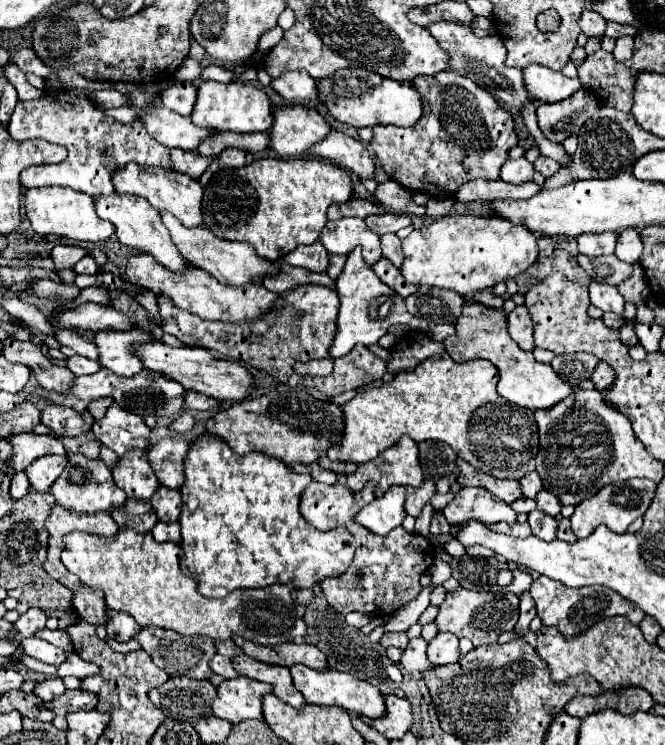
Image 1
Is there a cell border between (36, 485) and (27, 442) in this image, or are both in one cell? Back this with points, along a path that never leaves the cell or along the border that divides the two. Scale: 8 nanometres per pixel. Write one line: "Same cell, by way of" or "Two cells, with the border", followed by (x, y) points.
Two cells, with the border (25, 472), (25, 469), (31, 463), (34, 463), (35, 459), (39, 459), (39, 457), (44, 457), (45, 455), (52, 454), (68, 456)

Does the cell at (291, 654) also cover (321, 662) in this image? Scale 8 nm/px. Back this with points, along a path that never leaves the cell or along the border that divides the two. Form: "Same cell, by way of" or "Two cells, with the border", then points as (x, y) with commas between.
Same cell, by way of (305, 648)

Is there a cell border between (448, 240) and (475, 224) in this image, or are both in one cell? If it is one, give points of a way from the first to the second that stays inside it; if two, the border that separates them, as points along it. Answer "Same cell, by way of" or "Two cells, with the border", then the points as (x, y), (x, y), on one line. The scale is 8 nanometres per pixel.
Same cell, by way of (448, 242)

